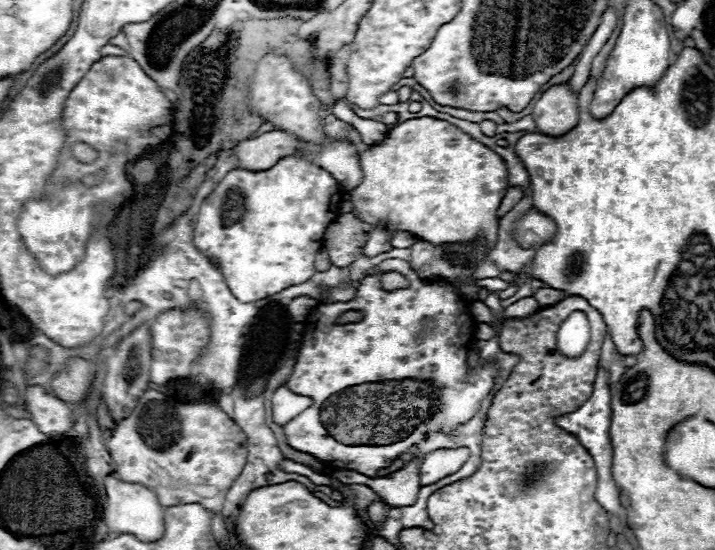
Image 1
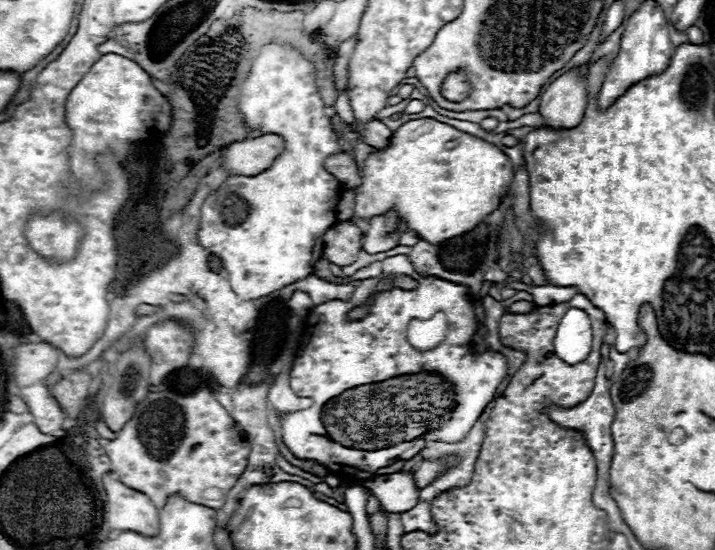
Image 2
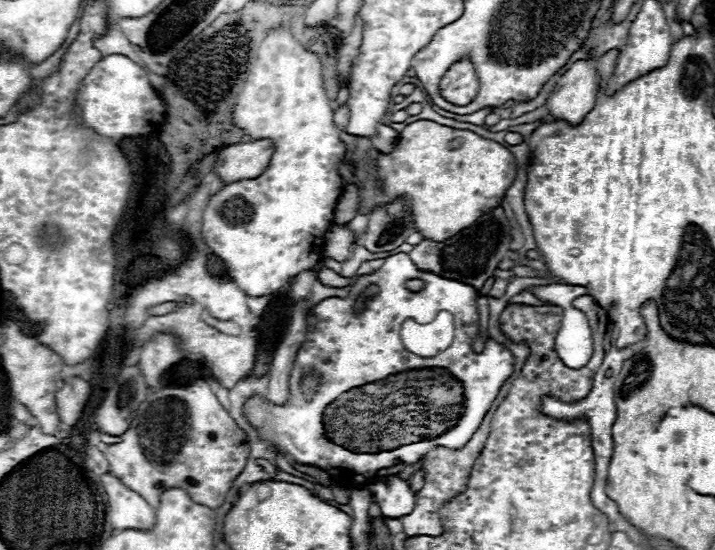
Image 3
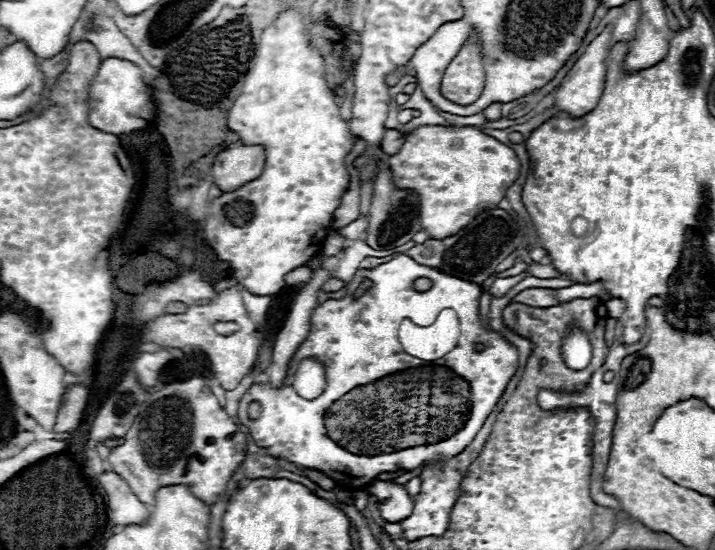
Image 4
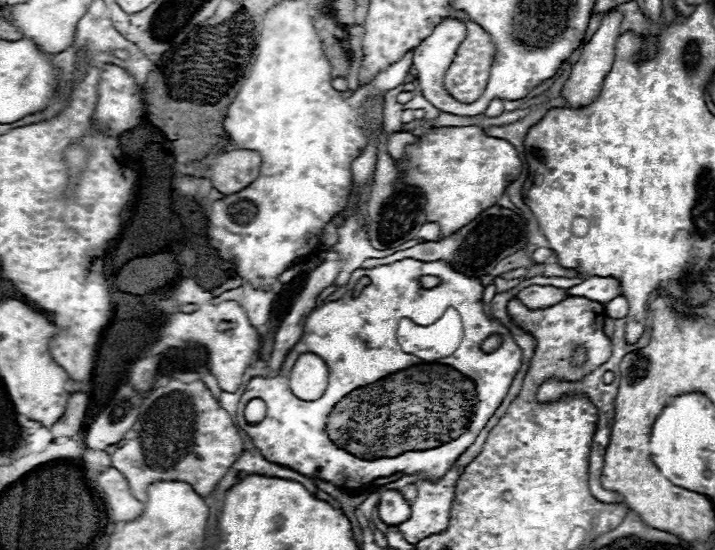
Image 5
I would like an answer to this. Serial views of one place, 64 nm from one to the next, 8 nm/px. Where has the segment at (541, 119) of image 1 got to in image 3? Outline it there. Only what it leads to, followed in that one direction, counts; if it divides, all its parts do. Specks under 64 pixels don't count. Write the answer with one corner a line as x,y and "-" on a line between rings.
596,58
574,62
548,94
548,114
554,120
564,120
576,126
592,110
596,102
596,88

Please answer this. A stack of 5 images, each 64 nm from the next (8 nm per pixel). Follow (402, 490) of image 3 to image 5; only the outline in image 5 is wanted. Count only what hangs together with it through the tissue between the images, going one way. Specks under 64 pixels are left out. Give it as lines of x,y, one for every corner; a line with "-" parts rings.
400,490
380,492
378,510
380,510
380,518
388,526
398,526
398,524
406,522
406,518
410,518
410,504
406,502
406,498
402,496

